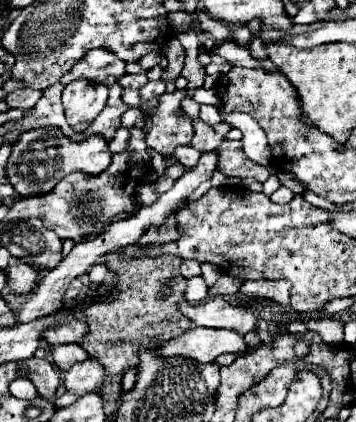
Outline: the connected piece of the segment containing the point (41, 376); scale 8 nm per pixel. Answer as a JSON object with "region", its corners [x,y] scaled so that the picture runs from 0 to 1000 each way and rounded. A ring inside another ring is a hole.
{"region":[[[98,851],[81,865],[65,860],[65,870],[76,870],[70,889],[76,889],[76,898],[93,903],[93,912],[104,917],[115,941],[126,941],[126,945],[154,941],[160,917],[171,912],[171,889],[166,889],[166,879],[132,851],[121,851],[121,855]],[[104,860],[115,860],[115,865],[104,865]],[[93,870],[115,870],[115,874],[93,874]]]}

